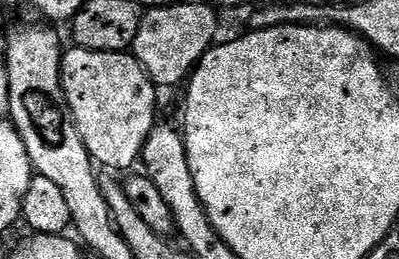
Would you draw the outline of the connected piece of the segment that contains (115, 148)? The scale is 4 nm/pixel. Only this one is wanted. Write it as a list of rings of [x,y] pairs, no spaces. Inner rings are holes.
[[[74,45],[72,49],[66,49],[61,56],[61,87],[75,128],[98,167],[106,166],[109,170],[130,169],[129,171],[132,171],[134,169],[132,166],[136,162],[138,165],[139,159],[144,155],[145,142],[158,121],[158,87],[150,80],[148,72],[141,67],[139,60],[133,57],[132,53],[95,52],[84,50],[79,45]]]

